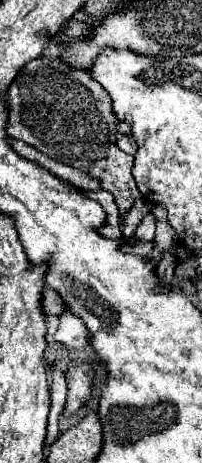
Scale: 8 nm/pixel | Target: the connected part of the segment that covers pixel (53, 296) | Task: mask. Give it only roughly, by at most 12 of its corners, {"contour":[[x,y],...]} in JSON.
{"contour":[[46,289],[42,295],[42,311],[60,315],[66,311],[58,293]]}

